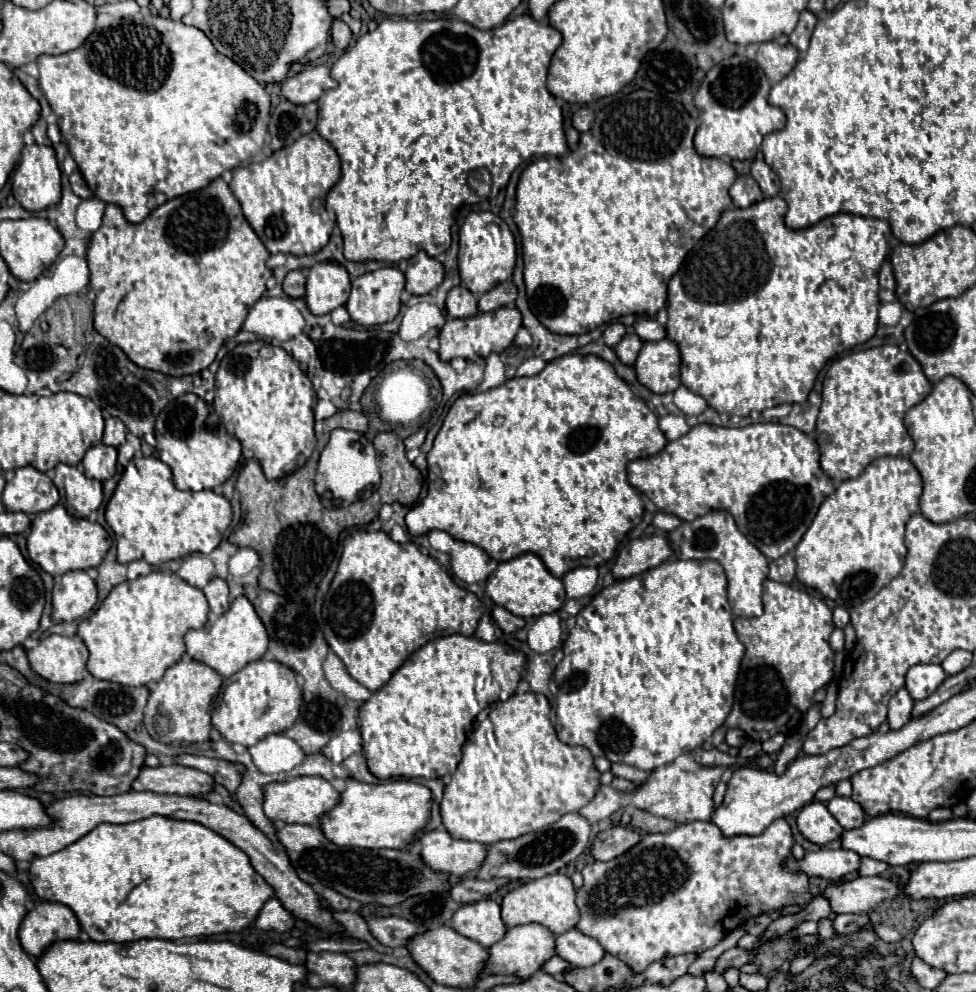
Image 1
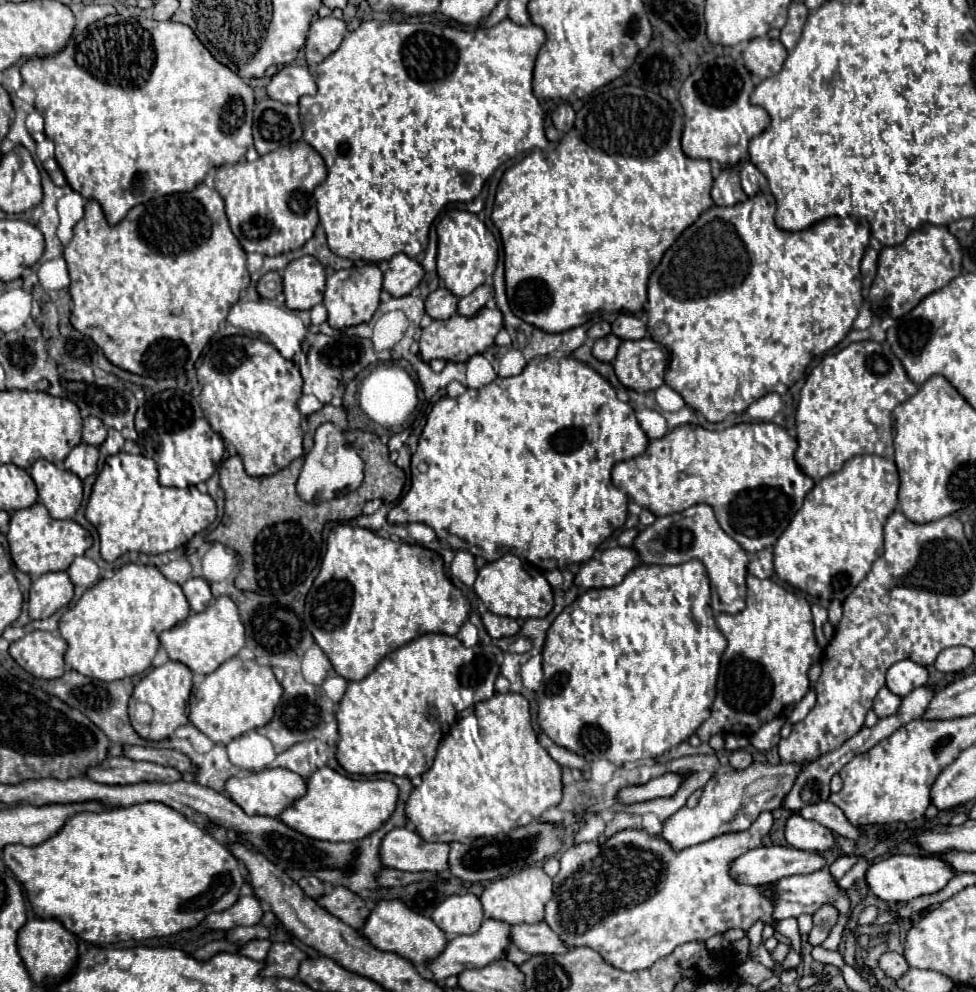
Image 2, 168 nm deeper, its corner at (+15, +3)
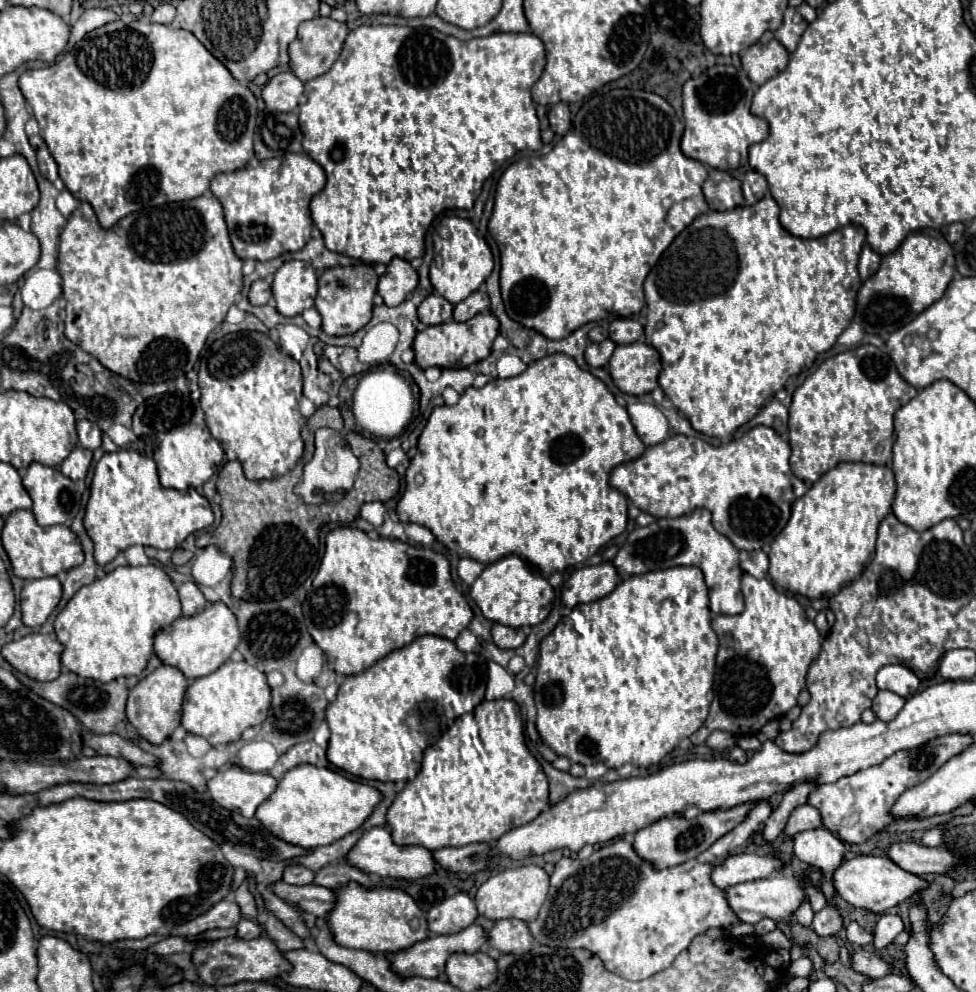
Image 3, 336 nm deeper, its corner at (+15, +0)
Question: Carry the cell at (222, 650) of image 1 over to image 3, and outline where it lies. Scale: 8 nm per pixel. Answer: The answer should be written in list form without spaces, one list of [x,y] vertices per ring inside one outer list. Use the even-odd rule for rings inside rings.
[[[211,603],[201,613],[193,617],[179,617],[167,629],[155,635],[155,655],[171,667],[177,667],[189,681],[197,677],[205,677],[219,669],[229,655],[235,651],[239,643],[237,619],[225,603]]]

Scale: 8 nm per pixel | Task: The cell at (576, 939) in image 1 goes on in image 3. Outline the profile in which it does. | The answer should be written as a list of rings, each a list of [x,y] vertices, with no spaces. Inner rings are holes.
[[[499,919],[487,931],[487,943],[501,953],[525,953],[525,949],[531,949],[535,941],[523,921]]]

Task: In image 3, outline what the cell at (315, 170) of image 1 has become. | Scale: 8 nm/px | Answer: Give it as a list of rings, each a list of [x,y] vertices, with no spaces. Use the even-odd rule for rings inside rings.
[[[287,153],[279,159],[261,161],[257,167],[245,167],[233,173],[219,173],[211,181],[211,193],[221,201],[225,211],[225,221],[229,227],[229,237],[239,259],[269,261],[283,253],[293,253],[303,249],[311,239],[313,221],[309,217],[309,201],[325,187],[325,171],[305,153]]]

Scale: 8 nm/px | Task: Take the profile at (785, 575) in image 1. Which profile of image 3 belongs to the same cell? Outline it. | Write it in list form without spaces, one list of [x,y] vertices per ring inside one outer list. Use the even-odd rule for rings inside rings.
[[[749,551],[743,553],[741,557],[741,569],[757,579],[767,577],[767,569],[769,569],[769,557],[763,551]]]

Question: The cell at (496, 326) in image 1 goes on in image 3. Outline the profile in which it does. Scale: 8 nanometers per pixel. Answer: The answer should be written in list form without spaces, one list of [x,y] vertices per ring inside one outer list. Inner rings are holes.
[[[479,313],[465,323],[441,323],[433,327],[425,327],[417,333],[413,341],[415,363],[423,367],[469,367],[477,361],[483,361],[491,353],[493,339],[499,333],[499,321],[493,313]]]

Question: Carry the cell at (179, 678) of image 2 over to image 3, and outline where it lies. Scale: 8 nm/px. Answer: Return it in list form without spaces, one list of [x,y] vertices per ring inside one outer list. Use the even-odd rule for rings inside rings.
[[[159,665],[153,673],[141,679],[129,693],[127,719],[137,729],[137,733],[153,745],[163,743],[181,723],[181,703],[187,691],[185,675],[171,665]]]

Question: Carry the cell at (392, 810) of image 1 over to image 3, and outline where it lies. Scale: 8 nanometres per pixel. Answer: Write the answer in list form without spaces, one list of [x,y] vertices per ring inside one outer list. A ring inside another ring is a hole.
[[[305,763],[289,769],[279,779],[271,797],[257,807],[255,817],[277,839],[311,849],[319,845],[329,845],[345,837],[347,833],[359,829],[371,809],[379,803],[379,799],[381,793],[365,783],[351,781],[341,773],[325,767],[321,769]]]

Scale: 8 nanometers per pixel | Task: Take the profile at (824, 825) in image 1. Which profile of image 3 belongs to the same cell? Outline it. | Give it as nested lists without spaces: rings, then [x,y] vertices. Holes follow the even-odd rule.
[[[811,829],[811,831],[801,831],[795,841],[795,855],[801,859],[801,851],[811,851],[811,855],[805,853],[805,861],[809,865],[821,865],[825,873],[829,875],[837,865],[841,865],[843,855],[845,855],[845,843],[837,839],[829,829]],[[825,853],[825,855],[817,855]],[[823,857],[823,859],[821,859]]]

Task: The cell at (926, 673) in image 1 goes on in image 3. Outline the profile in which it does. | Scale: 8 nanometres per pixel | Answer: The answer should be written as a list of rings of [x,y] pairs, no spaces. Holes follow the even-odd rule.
[[[885,665],[877,673],[877,687],[893,691],[907,699],[919,689],[919,679],[903,665]]]

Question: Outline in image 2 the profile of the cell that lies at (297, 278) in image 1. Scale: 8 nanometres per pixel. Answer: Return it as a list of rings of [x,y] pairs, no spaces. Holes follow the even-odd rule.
[[[267,272],[259,284],[257,284],[257,292],[267,298],[267,300],[273,300],[277,294],[283,292],[283,278],[279,272]]]

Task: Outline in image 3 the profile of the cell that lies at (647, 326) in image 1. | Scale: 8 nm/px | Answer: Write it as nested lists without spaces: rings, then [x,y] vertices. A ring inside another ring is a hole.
[[[615,319],[609,327],[609,339],[615,341],[617,345],[635,343],[641,339],[641,335],[643,335],[643,327],[635,319]]]

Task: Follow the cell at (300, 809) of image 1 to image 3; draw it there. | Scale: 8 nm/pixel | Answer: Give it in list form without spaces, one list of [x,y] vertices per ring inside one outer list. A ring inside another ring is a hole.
[[[231,765],[225,771],[217,771],[215,777],[207,781],[207,791],[223,809],[253,817],[257,805],[273,793],[273,785],[277,785],[277,779],[267,773],[251,773]]]

